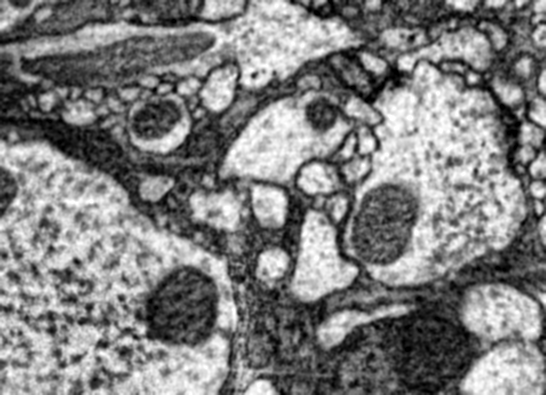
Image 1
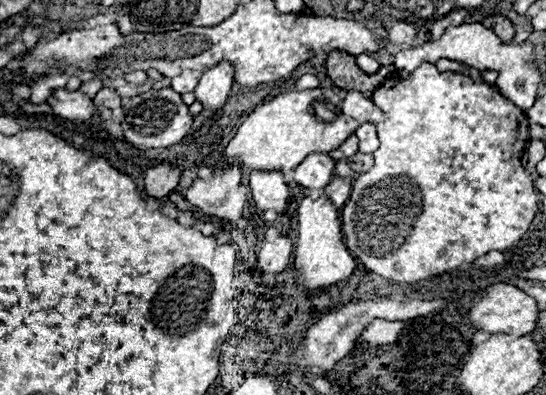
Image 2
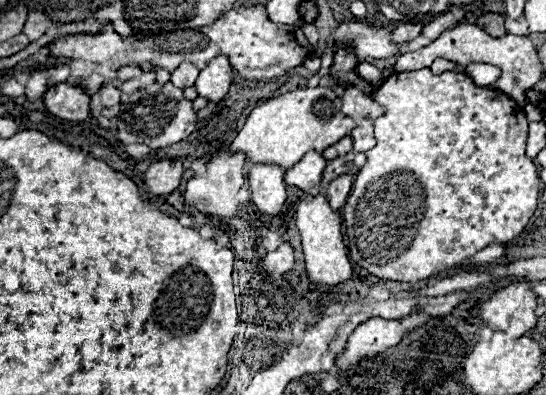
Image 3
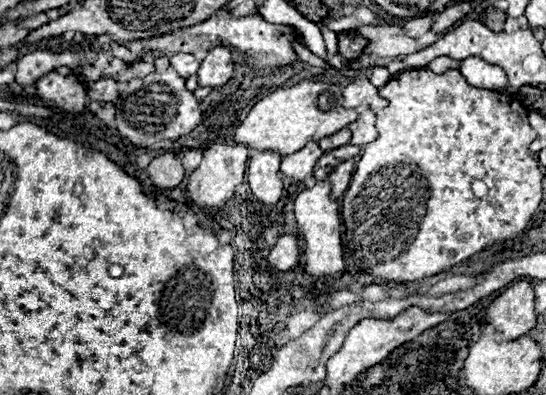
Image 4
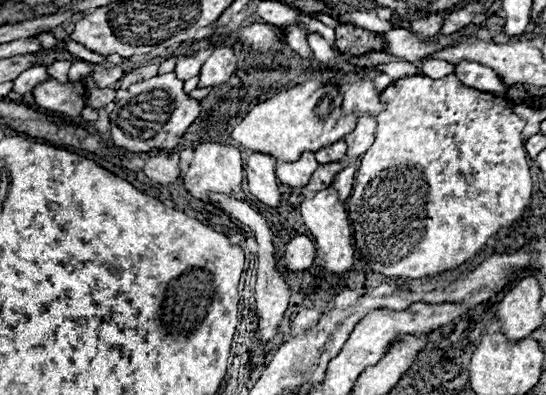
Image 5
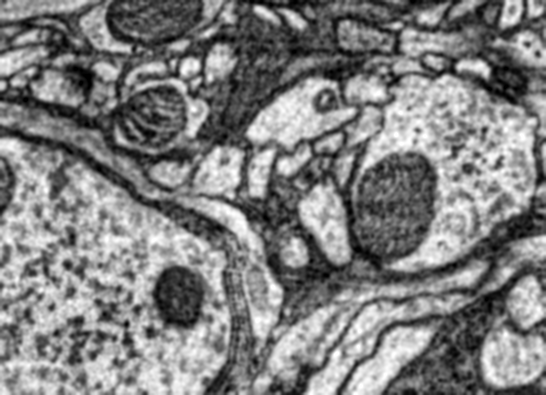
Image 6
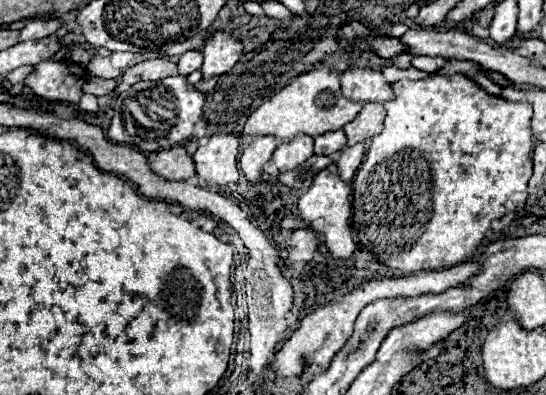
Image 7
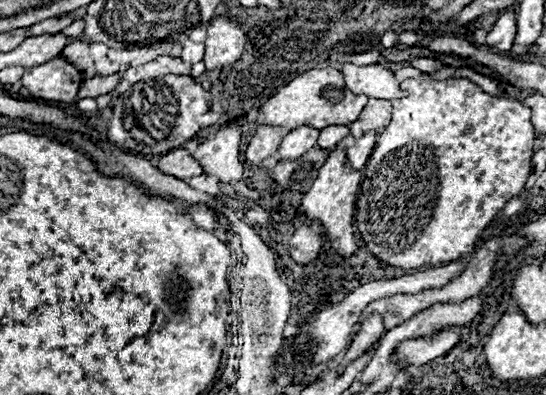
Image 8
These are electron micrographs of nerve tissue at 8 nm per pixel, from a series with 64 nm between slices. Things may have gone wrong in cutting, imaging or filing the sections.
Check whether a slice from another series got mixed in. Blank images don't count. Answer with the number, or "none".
none

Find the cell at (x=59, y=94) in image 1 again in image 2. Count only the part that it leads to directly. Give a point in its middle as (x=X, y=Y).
(x=40, y=90)

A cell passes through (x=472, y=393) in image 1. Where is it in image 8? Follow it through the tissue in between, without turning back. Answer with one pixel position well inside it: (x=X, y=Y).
(x=517, y=350)

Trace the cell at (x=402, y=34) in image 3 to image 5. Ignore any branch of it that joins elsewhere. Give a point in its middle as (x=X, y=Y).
(x=426, y=28)

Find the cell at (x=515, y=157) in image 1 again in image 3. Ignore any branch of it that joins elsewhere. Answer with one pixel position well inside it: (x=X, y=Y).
(x=538, y=131)

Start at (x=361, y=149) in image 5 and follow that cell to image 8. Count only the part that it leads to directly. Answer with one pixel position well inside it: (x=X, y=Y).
(x=378, y=111)

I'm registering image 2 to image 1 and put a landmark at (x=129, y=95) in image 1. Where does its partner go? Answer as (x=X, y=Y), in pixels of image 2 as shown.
(x=125, y=93)

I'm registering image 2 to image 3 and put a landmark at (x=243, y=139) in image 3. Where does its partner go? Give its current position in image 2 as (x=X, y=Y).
(x=242, y=139)

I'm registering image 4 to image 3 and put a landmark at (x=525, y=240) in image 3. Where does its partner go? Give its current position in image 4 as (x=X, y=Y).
(x=526, y=242)

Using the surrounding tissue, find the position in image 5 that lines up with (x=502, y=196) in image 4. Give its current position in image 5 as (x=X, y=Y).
(x=494, y=186)

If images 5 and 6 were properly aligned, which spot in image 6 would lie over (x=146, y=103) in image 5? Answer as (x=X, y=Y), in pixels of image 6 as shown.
(x=152, y=105)

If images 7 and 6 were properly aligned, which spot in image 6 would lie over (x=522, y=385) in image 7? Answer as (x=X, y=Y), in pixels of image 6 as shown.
(x=521, y=385)

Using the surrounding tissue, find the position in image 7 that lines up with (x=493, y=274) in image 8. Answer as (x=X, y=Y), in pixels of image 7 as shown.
(x=493, y=280)

